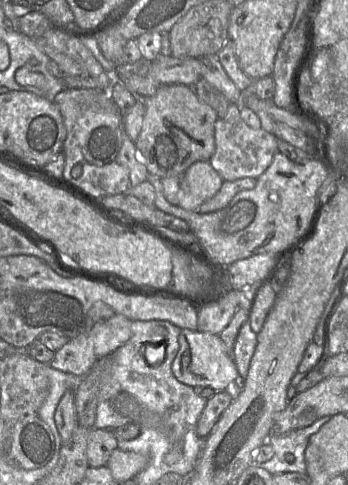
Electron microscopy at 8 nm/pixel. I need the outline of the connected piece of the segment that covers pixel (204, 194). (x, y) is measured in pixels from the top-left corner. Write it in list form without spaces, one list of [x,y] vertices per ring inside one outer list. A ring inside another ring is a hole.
[[[198,161],[183,174],[182,188],[179,193],[179,206],[196,211],[221,188],[224,180],[212,167],[210,161]]]

